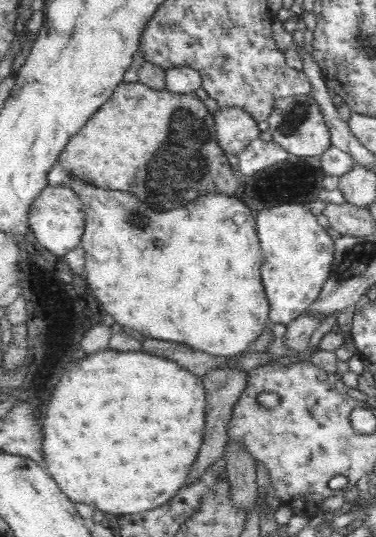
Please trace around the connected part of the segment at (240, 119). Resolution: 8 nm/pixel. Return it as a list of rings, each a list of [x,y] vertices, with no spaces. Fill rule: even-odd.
[[[241,109],[217,110],[214,118],[216,121],[216,137],[221,151],[225,153],[225,157],[231,156],[231,154],[239,157],[252,140],[259,138],[260,130],[258,124],[247,115],[247,112],[241,111]]]

